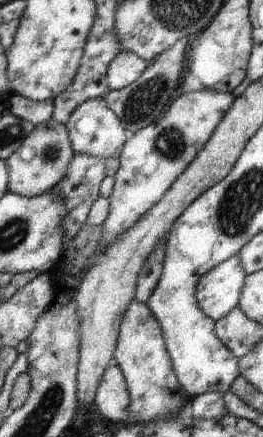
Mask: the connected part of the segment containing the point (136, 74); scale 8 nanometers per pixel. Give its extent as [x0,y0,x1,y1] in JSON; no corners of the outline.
[107,52,151,91]

